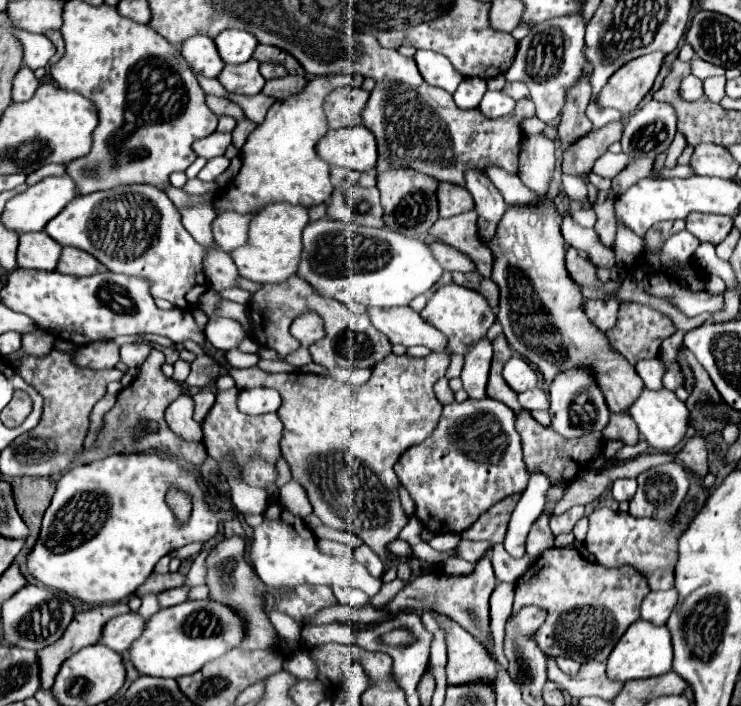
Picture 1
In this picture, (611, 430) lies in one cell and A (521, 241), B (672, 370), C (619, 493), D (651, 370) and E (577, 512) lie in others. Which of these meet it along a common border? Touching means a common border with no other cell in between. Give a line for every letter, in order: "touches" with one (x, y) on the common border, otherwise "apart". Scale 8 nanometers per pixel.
A: touches (619, 413)
B: apart
C: apart
D: apart
E: apart

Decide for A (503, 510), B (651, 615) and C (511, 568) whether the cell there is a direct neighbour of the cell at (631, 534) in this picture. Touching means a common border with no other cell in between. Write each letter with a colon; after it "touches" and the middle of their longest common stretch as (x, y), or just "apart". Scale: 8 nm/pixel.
A: apart
B: touches (662, 590)
C: apart

